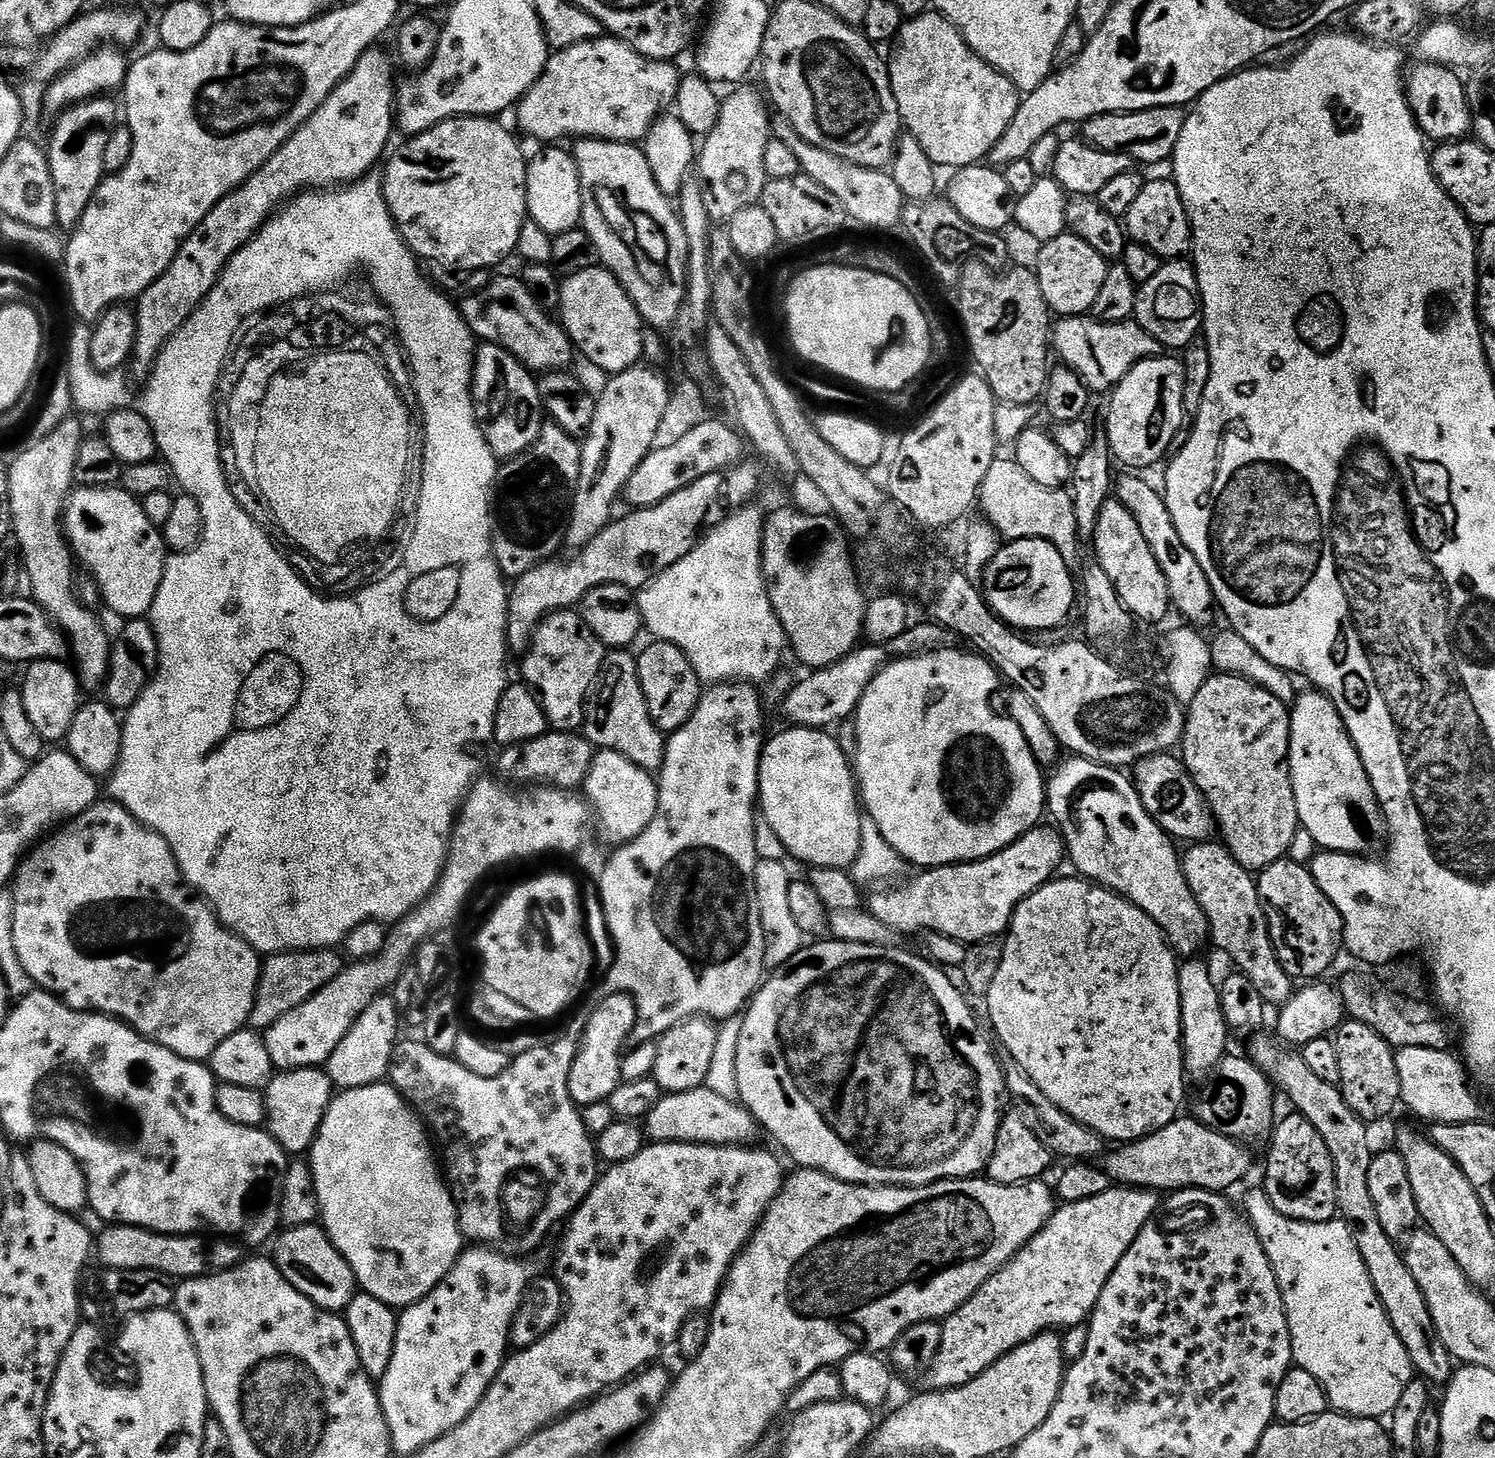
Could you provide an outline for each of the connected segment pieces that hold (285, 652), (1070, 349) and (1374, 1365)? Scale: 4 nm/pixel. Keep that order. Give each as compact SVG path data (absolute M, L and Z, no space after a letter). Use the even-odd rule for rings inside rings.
M369 174L369 175L367 175L367 176L364 176L364 177L362 177L362 179L360 179L360 180L358 180L358 181L355 181L355 182L353 182L353 183L351 183L351 184L349 184L349 185L347 185L347 186L340 186L340 187L337 187L337 188L336 188L336 189L335 189L335 190L305 190L305 191L303 191L303 192L301 192L301 193L299 193L299 194L297 194L297 195L295 195L295 196L293 196L293 197L291 197L291 199L289 199L289 200L288 200L288 201L287 201L287 203L285 203L285 204L284 204L284 205L283 205L283 207L281 207L281 208L280 208L280 209L279 209L279 211L277 211L277 212L276 212L276 213L275 213L275 214L273 214L273 215L272 215L272 217L271 217L271 218L270 218L270 219L269 219L269 220L268 220L268 221L267 221L267 222L265 222L265 223L264 223L264 224L263 224L263 226L262 226L262 227L261 227L261 228L260 228L260 230L259 230L259 232L257 232L257 233L256 233L256 237L254 237L254 238L253 238L253 239L252 239L252 240L251 240L251 242L249 242L249 244L247 244L247 245L246 245L246 246L242 246L242 250L238 250L238 251L237 251L237 252L235 252L235 254L233 254L233 256L232 256L232 261L230 261L230 263L228 263L228 264L227 264L227 265L226 265L226 266L225 266L225 268L224 268L224 273L222 273L222 275L220 275L220 277L219 277L219 278L218 278L218 282L217 282L217 283L216 283L216 284L215 284L215 285L214 285L214 287L212 287L212 289L211 289L211 290L210 290L210 294L209 294L209 295L208 295L208 296L207 296L207 298L206 298L206 299L204 299L204 300L203 300L203 301L202 301L202 303L201 303L201 304L199 304L199 306L197 306L197 308L195 308L195 309L194 309L194 311L193 311L193 312L192 312L192 313L191 313L191 314L190 314L190 318L189 318L189 319L188 319L188 321L186 321L186 322L185 322L185 324L183 324L183 326L181 326L181 328L180 328L180 329L179 329L179 330L178 330L178 331L176 331L176 332L175 332L175 334L174 334L174 335L173 335L173 336L172 336L172 338L171 338L171 340L168 340L168 341L167 341L167 342L165 342L165 343L164 343L164 348L163 348L163 350L162 350L162 351L160 351L160 356L159 356L159 357L158 357L158 359L157 359L157 360L156 360L156 365L155 365L155 367L153 367L153 368L152 368L152 371L151 371L151 373L150 373L150 375L149 375L149 376L148 376L148 377L147 377L147 380L146 380L146 383L148 383L148 389L146 389L146 390L145 390L145 392L144 392L144 393L142 393L142 394L141 394L141 396L140 396L140 404L139 404L139 403L138 403L138 411L140 411L140 413L141 413L141 414L143 414L143 415L144 415L144 416L145 416L145 417L146 417L146 419L147 419L147 420L148 420L148 421L149 421L149 422L150 422L150 426L151 426L151 427L152 427L152 429L153 429L153 430L154 430L154 434L155 434L155 435L156 435L156 451L157 451L157 453L159 453L159 455L160 455L160 456L161 456L161 457L162 457L162 460L163 460L163 463L165 463L165 464L167 464L167 465L168 465L168 467L169 467L169 468L171 468L171 470L172 470L172 474L173 474L173 477L174 477L174 480L175 480L175 483L176 483L176 484L177 484L177 485L178 485L178 488L179 488L179 484L180 484L180 489L179 489L179 491L180 491L180 492L181 492L181 493L183 493L183 495L185 495L185 496L193 496L193 497L194 497L194 499L195 499L195 500L196 500L196 501L197 501L197 502L198 502L198 506L202 506L202 518L203 518L203 519L204 519L204 533L203 533L203 534L202 534L202 538L201 538L201 539L200 539L200 545L198 545L198 547L197 547L197 548L196 548L196 549L195 549L195 550L194 550L194 551L193 551L193 552L182 552L182 553L179 553L179 554L172 554L172 555L169 555L169 556L168 556L168 557L167 557L167 559L165 559L165 562L164 562L164 573L163 573L163 574L162 574L162 586L158 586L158 594L157 594L157 595L156 595L156 597L155 597L155 598L154 598L154 606L153 606L153 607L152 607L152 611L151 611L151 613L150 613L150 619L151 619L151 621L152 621L152 629L153 629L153 630L154 630L154 634L155 634L155 635L156 635L156 637L157 637L157 638L158 638L158 666L157 666L157 667L156 667L156 674L155 674L155 676L153 676L153 677L152 677L152 681L151 681L151 682L150 682L150 683L149 683L149 684L148 684L148 685L147 685L147 686L146 686L146 690L142 690L142 698L138 698L138 702L137 702L137 703L136 703L136 704L135 704L135 706L134 706L134 707L133 707L133 708L129 708L129 709L127 709L127 712L126 712L126 715L125 715L125 716L124 716L124 717L123 717L123 720L122 720L122 723L123 723L123 725L124 725L124 733L123 733L123 734L122 734L122 754L121 754L121 755L120 755L120 761L119 761L119 762L118 762L118 766L117 766L117 767L116 767L116 769L115 769L115 771L113 771L113 772L112 772L112 774L111 774L111 777L110 777L110 783L112 783L112 792L110 792L110 796L111 796L111 799L114 799L114 800L117 800L117 802L119 802L119 803L120 803L120 804L123 804L123 805L124 805L124 808L125 808L125 809L126 809L126 810L130 810L130 814L131 814L131 815L132 815L132 817L134 817L134 818L135 818L135 820L136 820L136 821L138 821L138 823L140 823L140 824L143 824L143 825L144 825L144 827L146 827L146 828L149 828L149 829L150 829L150 830L154 830L154 831L155 831L155 832L157 832L157 834L158 834L158 835L159 835L159 836L160 836L160 837L162 837L162 839L163 839L163 840L165 840L165 842L167 842L167 843L168 843L168 845L169 845L169 846L170 846L170 850L171 850L171 851L172 851L172 853L173 853L173 854L174 854L174 858L175 858L175 859L176 859L176 861L177 861L177 862L178 862L178 866L179 866L179 867L180 867L180 872L181 872L181 873L182 873L182 874L183 874L183 875L184 875L184 883L185 883L185 884L187 884L187 885L188 885L188 887L189 887L189 888L191 888L191 889L193 889L193 890L195 890L195 891L196 891L196 892L197 892L197 893L199 893L199 895L200 895L200 896L201 896L201 897L203 897L203 899L204 899L204 900L205 900L205 901L207 901L207 903L208 903L208 904L209 904L209 905L210 905L210 907L211 907L211 909L212 909L212 911L213 911L213 912L215 912L215 913L216 913L216 916L217 916L217 918L219 918L219 920L220 920L220 922L221 922L221 923L222 923L222 924L224 924L224 925L225 925L225 926L226 926L226 927L228 927L228 929L230 929L230 930L231 930L231 932L234 932L234 933L236 933L236 935L237 935L237 936L240 936L240 937L242 937L242 938L243 938L243 940L244 940L244 941L245 941L245 942L246 942L246 943L248 943L248 944L249 944L249 945L250 945L250 946L251 946L251 948L255 948L255 949L256 949L256 951L257 951L257 952L259 952L259 953L261 953L261 954L275 954L275 953L277 953L277 952L309 952L309 951L310 951L310 950L314 950L314 949L315 949L315 948L330 948L330 949L335 949L335 948L336 948L336 947L337 947L337 946L340 946L340 945L343 945L343 943L344 943L344 939L345 939L345 938L346 938L346 934L350 934L350 930L354 930L354 926L358 926L358 925L359 925L359 924L361 924L361 923L362 923L362 922L370 922L370 921L371 921L371 920L379 920L379 921L381 921L381 922L395 922L395 921L397 921L397 920L402 920L402 919L404 919L404 917L405 917L405 916L408 916L408 915L409 915L409 914L411 914L411 912L413 912L413 911L414 911L414 910L415 910L415 909L416 909L416 908L417 908L417 907L418 907L418 905L419 905L419 904L420 904L420 903L421 903L421 902L422 902L422 901L423 901L423 900L424 900L424 899L426 899L426 898L427 898L427 897L428 897L428 895L429 895L429 894L431 894L431 893L432 893L432 892L433 892L433 890L435 890L435 889L436 889L436 884L437 884L437 883L438 883L438 881L440 881L440 876L441 876L441 874L443 874L443 873L444 873L444 863L445 863L445 862L447 862L447 861L448 861L448 843L450 843L450 842L451 842L451 840L452 840L452 829L453 829L453 827L454 827L454 825L455 825L455 823L456 823L456 821L457 821L457 819L458 819L458 817L459 817L459 815L460 815L460 809L461 809L461 808L463 808L463 806L464 806L464 800L465 800L465 798L467 798L467 796L468 796L468 792L469 792L469 791L470 791L470 789L471 789L471 788L472 788L472 785L473 785L473 784L475 784L475 783L476 783L476 781L477 781L477 780L479 780L479 779L481 779L481 776L482 776L482 772L480 772L480 756L479 756L479 752L480 752L480 748L484 748L484 747L486 747L486 746L487 746L487 744L489 744L489 745L491 745L491 744L492 744L492 743L493 743L493 739L492 739L492 735L493 735L493 734L494 734L494 714L498 714L498 702L502 702L502 694L503 694L503 693L504 693L504 692L505 692L505 690L506 690L506 689L507 689L507 688L508 688L508 686L509 686L509 683L510 683L510 677L508 677L508 659L510 659L510 653L509 653L509 650L508 650L508 639L507 639L507 638L506 638L506 618L507 618L507 617L508 617L508 594L509 594L509 591L510 591L510 588L509 588L509 585L508 585L508 584L507 584L507 583L506 583L506 577L504 577L504 575L503 575L503 574L502 574L502 573L500 573L500 567L499 567L499 566L498 566L498 562L497 562L497 561L496 561L496 559L495 559L495 558L494 558L494 557L492 557L492 525L493 525L493 523L494 523L494 489L495 489L495 487L496 487L496 485L497 485L497 483L498 483L498 461L497 461L497 459L496 459L496 456L495 456L495 454L493 454L493 452L492 452L492 451L491 451L491 450L490 450L490 446L489 446L489 445L488 445L488 443L487 443L487 442L486 442L486 438L485 438L485 437L484 437L484 431L483 431L483 430L482 430L482 429L481 429L481 428L480 428L480 423L479 423L479 422L478 422L478 418L477 418L477 417L476 417L476 403L475 403L475 402L473 402L473 401L472 401L472 371L473 371L473 369L474 369L474 368L475 368L475 366L476 366L476 350L477 350L477 347L478 347L478 341L477 341L477 339L476 339L476 337L475 337L475 336L473 336L473 335L472 335L472 332L471 332L471 330L470 330L470 329L468 329L468 327L467 327L467 326L466 326L466 322L465 322L465 321L464 321L464 320L463 320L463 319L462 319L462 317L461 317L461 316L460 316L460 309L459 309L459 307L457 307L457 305L456 305L456 304L455 304L455 303L453 303L453 304L451 304L451 302L450 302L450 301L448 301L448 300L447 300L447 298L446 298L446 297L444 297L444 296L443 296L443 294L442 294L442 293L440 293L440 292L435 292L435 290L434 290L434 289L432 289L432 288L431 288L431 286L430 286L430 285L428 285L428 284L427 284L427 282L426 282L426 281L424 281L424 276L423 276L423 274L422 274L422 273L420 273L420 268L419 268L419 266L420 266L420 267L421 267L421 265L420 265L420 264L419 264L419 263L418 263L418 260L417 260L417 257L415 257L415 256L413 256L413 255L412 255L412 251L410 251L410 250L409 250L409 248L408 248L408 244L407 244L407 242L405 242L405 241L404 241L404 240L403 240L403 238L402 238L402 237L400 237L400 231L398 231L398 230L397 230L397 228L396 228L396 224L395 224L395 222L393 222L393 221L392 221L392 215L391 215L391 214L390 214L390 210L389 210L389 209L388 209L388 203L387 203L387 202L386 202L386 198L385 198L385 197L384 197L384 185L383 185L383 183L382 183L382 180L381 180L381 177L380 177L380 176L379 176L379 175L376 175L376 174ZM344 338L352 338L352 340L354 340L354 342L356 342L356 340L358 340L358 338L370 338L370 340L372 340L372 342L370 342L370 348L378 348L378 352L382 352L382 354L366 354L366 356L368 356L368 358L374 358L374 362L376 362L376 364L380 364L380 368L382 368L382 372L384 372L384 374L386 374L386 380L392 380L392 381L394 381L394 382L396 382L396 381L399 381L399 376L400 376L400 375L402 375L402 374L403 374L403 372L404 372L404 360L405 360L405 362L406 362L406 363L408 363L408 376L409 376L409 378L410 378L410 379L412 379L412 392L413 392L413 394L414 394L414 395L416 395L416 400L417 400L417 402L418 402L418 403L420 403L420 409L416 409L416 408L413 408L413 407L412 407L412 406L408 406L408 407L405 407L405 408L404 408L404 409L403 409L403 411L404 411L404 413L406 413L406 420L408 420L408 452L406 452L406 468L404 468L404 480L402 480L402 488L400 488L400 492L402 492L402 494L404 494L404 492L406 492L406 494L408 494L408 498L410 498L410 500L406 500L406 508L404 508L404 510L402 510L402 508L400 508L400 512L402 512L402 514L404 514L404 512L406 512L406 518L410 518L410 522L408 522L408 524L392 524L392 520L394 520L394 518L396 518L396 512L394 512L394 514L392 514L392 518L390 518L390 522L388 522L388 526L386 526L386 530L384 530L384 532L382 532L382 534L380 534L380 536L378 536L378 538L374 538L374 540L372 540L372 542L370 542L370 544L368 544L368 548L366 548L366 550L368 550L368 554L366 554L366 558L364 558L364 560L362 560L362 562L360 562L360 564L362 564L362 566L360 566L360 570L362 570L362 580L360 580L360 582L358 582L358 584L354 584L354 586L348 586L348 588L368 588L368 592L364 592L364 596L360 596L360 600L359 600L359 602L343 602L343 600L342 600L342 599L341 599L341 598L339 598L339 597L335 597L335 598L333 598L333 597L332 597L332 596L331 596L331 595L328 595L328 594L321 594L321 593L319 593L319 592L315 592L315 591L314 591L314 590L310 590L310 589L308 589L308 588L304 588L304 584L300 584L300 580L296 580L296 576L292 576L292 572L290 572L290 571L289 571L289 570L288 570L288 567L287 567L287 565L284 565L284 564L283 564L283 561L281 561L281 560L279 560L279 557L276 557L276 552L272 552L272 544L268 544L268 540L264 540L264 536L260 536L260 528L256 528L256 524L252 524L252 520L248 520L248 516L244 516L244 512L240 512L240 508L236 508L236 500L232 500L232 496L228 496L228 488L224 488L224 476L220 476L220 460L230 460L230 458L234 458L234 456L258 456L258 454L256 454L256 448L258 448L258 446L238 446L238 448L236 448L236 436L234 436L234 434L236 434L236 428L234 428L234 422L232 422L232 404L234 404L234 398L236 398L236 392L238 392L238 388L240 388L240 384L242 384L242 380L244 380L244 376L246 376L246 374L248 374L248 366L250 366L250 364L252 364L252 362L254 362L254 360L258 360L258 364L262 364L262 366L264 366L264 368L270 368L270 366L274 366L274 368L272 368L272 370L274 370L274 372L264 372L264 374L266 374L266 376L270 376L270 374L272 374L272 376L270 376L270 384L268 384L268 388L270 388L270 390L268 390L268 394L278 394L278 390L286 390L286 388L288 388L288 390L300 390L300 388L302 388L302 380L298 380L298 378L302 378L302 376L298 376L298 374L296 374L296 372L294 372L294 370L296 370L296 366L298 366L298 362L296 362L296 360L300 360L300 358L302 358L302 360L304 360L304 354L302 354L302 352L304 352L304 346L310 346L310 342L308 342L308 340L320 340L320 342L340 342L340 340L342 340L342 342L344 342ZM292 352L294 352L294 354L296 354L296 356L298 356L298 354L300 354L300 356L298 356L298 358L296 358L296 360L294 360L294 358L290 358L290 356L292 356ZM276 354L278 354L278 358L280 358L280 354L284 354L284 358L282 358L282 360L284 360L284 362L278 362L278 364L276 364L276 360L274 360L274 358L272 358L272 356L276 356Z
M1070 316L1061 319L1054 328L1054 352L1061 356L1061 360L1065 367L1074 370L1086 387L1089 393L1104 392L1111 393L1113 387L1122 382L1122 378L1126 374L1130 374L1130 370L1138 362L1148 360L1152 356L1159 356L1162 352L1162 345L1149 334L1141 324L1132 320L1123 320L1117 324L1107 324L1101 320L1093 320L1084 316Z
M1263 1190L1250 1193L1242 1208L1252 1221L1252 1229L1258 1234L1262 1250L1266 1250L1266 1258L1270 1258L1276 1275L1290 1326L1295 1367L1318 1378L1322 1390L1326 1390L1331 1411L1367 1420L1391 1417L1394 1406L1398 1406L1402 1398L1402 1390L1406 1390L1414 1378L1414 1369L1401 1349L1398 1334L1394 1334L1394 1326L1390 1326L1390 1318L1374 1290L1374 1282L1370 1282L1366 1262L1362 1262L1362 1254L1358 1254L1358 1246L1354 1246L1354 1238L1343 1220L1327 1220L1325 1224L1291 1220L1274 1210Z

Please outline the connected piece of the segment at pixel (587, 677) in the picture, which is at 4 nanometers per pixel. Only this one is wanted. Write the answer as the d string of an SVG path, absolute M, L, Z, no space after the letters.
M579 611L553 612L538 626L532 647L522 656L522 680L540 697L549 725L555 731L576 734L583 729L586 705L594 685L599 681L605 655L604 643L586 626Z

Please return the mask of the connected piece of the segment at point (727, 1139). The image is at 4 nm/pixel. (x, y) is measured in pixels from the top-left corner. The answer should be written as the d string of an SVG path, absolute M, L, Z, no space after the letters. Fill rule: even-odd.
M695 1088L689 1092L669 1092L650 1110L642 1122L645 1137L654 1144L709 1144L710 1146L752 1146L762 1129L743 1104L722 1098L709 1088Z

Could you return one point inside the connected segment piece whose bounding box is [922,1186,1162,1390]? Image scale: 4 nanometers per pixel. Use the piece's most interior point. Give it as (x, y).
(1054, 1283)

